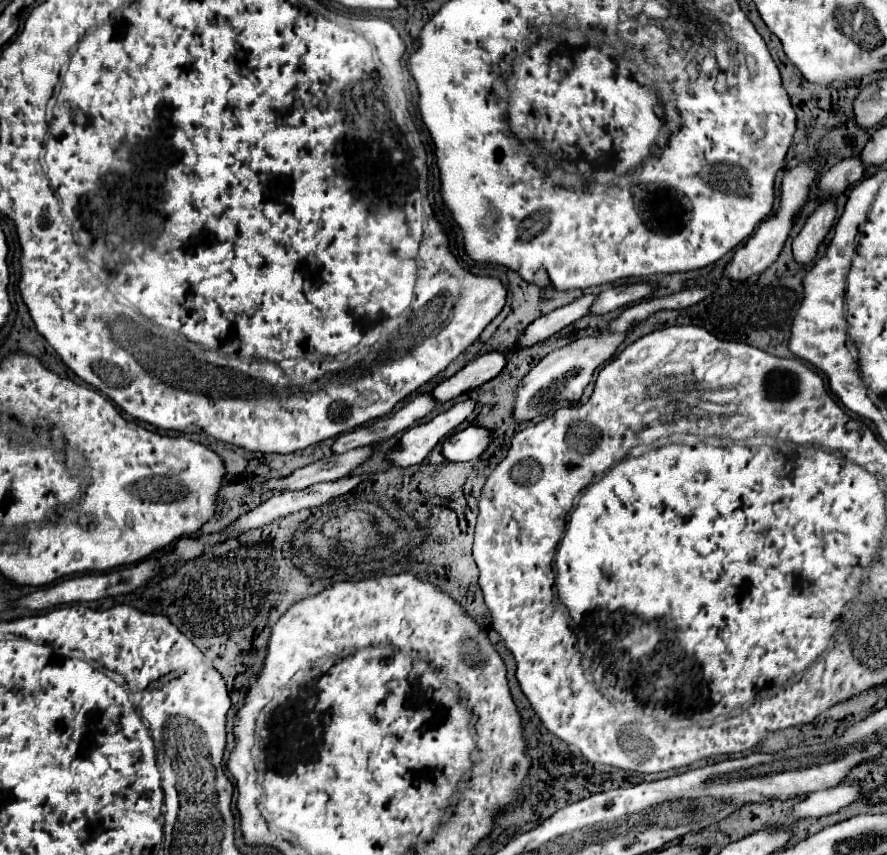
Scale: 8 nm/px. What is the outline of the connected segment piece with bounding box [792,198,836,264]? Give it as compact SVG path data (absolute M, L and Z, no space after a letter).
M824 200L812 216L808 216L802 232L794 238L792 250L798 264L808 264L816 258L818 246L824 242L826 234L830 232L836 218L836 200Z

